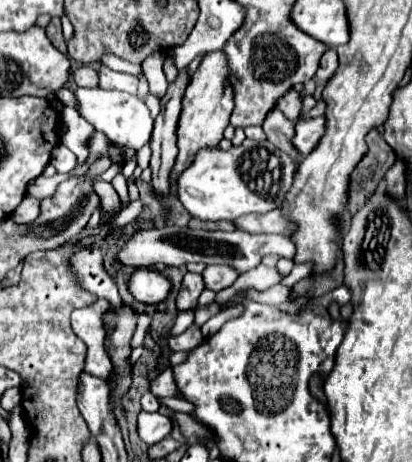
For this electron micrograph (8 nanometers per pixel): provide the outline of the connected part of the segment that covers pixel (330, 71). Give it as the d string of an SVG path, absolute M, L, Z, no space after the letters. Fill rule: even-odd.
M331 48L331 50L325 52L325 56L321 58L321 64L319 64L319 70L317 70L317 76L315 76L317 86L323 88L323 86L333 78L333 74L337 72L337 66L339 66L337 52Z

